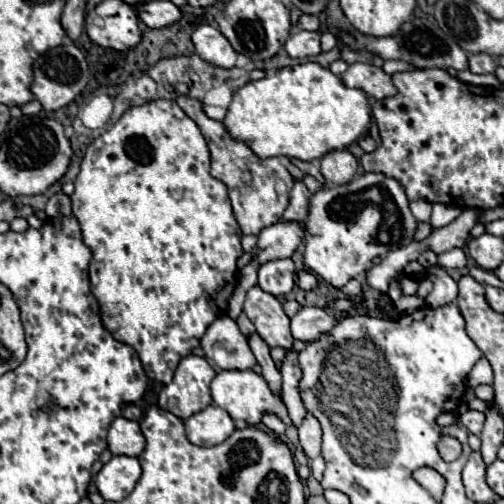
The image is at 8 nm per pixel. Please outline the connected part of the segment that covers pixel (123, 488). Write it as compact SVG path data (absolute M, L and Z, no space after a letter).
M112 456L112 460L96 474L94 482L104 500L122 502L134 490L140 476L142 468L138 458Z

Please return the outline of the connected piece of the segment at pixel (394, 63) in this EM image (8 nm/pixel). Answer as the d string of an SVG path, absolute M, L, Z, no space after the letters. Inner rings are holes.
M386 60L386 62L384 62L384 70L386 70L388 74L396 74L396 72L416 70L416 66L410 64L410 62L402 62L402 60Z

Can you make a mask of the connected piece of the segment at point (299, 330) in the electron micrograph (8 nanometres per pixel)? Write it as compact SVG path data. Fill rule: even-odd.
M306 306L290 322L292 322L290 328L296 340L312 342L312 340L318 340L318 336L328 334L336 326L338 318L322 308Z

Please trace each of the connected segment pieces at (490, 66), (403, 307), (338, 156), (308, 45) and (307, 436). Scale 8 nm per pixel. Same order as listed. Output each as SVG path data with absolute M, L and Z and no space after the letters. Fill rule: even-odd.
M472 54L468 58L468 64L470 64L470 72L474 74L490 74L496 68L494 58L488 54Z
M402 296L398 302L394 303L394 306L399 314L411 314L416 309L425 305L425 300L418 298L417 296Z
M348 150L328 152L320 162L322 162L322 176L336 186L348 184L358 172L358 160Z
M296 30L286 42L286 52L290 58L308 58L320 54L320 34L318 32L308 32L308 30Z
M306 414L302 426L298 428L298 436L300 436L300 446L302 446L302 450L306 452L308 458L320 456L320 450L322 450L322 426L312 414Z

